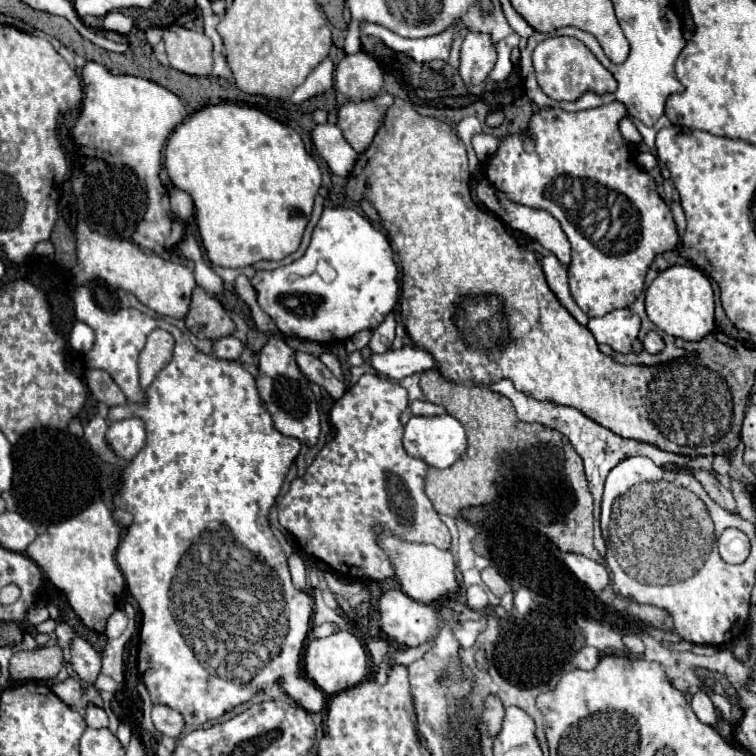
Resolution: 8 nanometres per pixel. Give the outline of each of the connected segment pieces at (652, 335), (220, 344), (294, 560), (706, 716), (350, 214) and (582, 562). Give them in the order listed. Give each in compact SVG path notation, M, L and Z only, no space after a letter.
M648 331L646 337L644 337L644 341L642 341L642 345L644 345L644 349L646 349L648 353L658 353L658 351L664 349L662 337L660 337L656 331Z
M222 337L218 341L214 341L214 353L218 359L228 359L228 361L236 361L244 351L244 345L236 339L236 337Z
M294 553L288 563L290 563L290 573L292 573L294 585L296 585L300 591L306 593L306 591L308 591L308 587L306 587L306 567L304 567L302 557L300 557L298 553Z
M700 689L698 693L694 693L692 699L690 699L690 707L696 713L696 717L700 719L700 723L716 727L716 721L718 721L716 709L714 709L714 705L712 705L712 701L710 701L710 697L708 697L706 691Z
M334 207L322 211L322 217L312 233L312 241L298 261L272 271L256 271L250 283L256 291L258 305L284 335L316 343L346 341L358 331L376 329L384 321L384 317L394 309L400 289L398 267L394 263L394 251L388 239L366 217L346 207Z
M568 553L564 557L564 563L576 575L576 579L580 583L584 583L588 589L592 589L592 593L600 593L610 583L608 569L604 565L588 559L588 557L584 557L584 555Z

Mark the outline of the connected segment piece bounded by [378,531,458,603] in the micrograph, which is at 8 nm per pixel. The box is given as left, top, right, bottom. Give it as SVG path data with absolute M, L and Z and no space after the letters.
M382 533L378 539L380 549L384 549L392 561L394 573L398 577L398 581L404 587L404 593L410 595L416 601L422 603L434 603L436 599L458 591L458 583L456 583L456 573L454 573L454 559L450 555L450 551L442 551L434 545L428 543L406 543L400 537L396 537L394 533Z

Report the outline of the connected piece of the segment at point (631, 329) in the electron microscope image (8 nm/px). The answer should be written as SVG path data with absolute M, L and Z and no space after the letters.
M616 309L604 317L590 319L588 329L598 343L606 343L618 353L628 353L640 331L640 317L630 309Z

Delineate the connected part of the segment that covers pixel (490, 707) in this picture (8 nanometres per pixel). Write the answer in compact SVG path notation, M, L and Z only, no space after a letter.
M488 697L486 699L486 709L484 709L484 725L492 735L498 735L500 725L502 725L502 717L504 717L504 707L500 703L498 697Z

